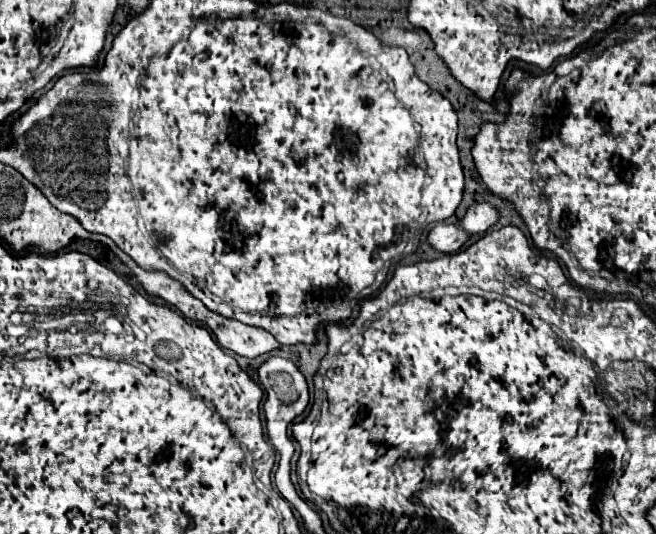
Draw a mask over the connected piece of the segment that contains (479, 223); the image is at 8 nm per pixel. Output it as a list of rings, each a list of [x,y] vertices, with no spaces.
[[[472,204],[462,220],[458,220],[458,226],[466,230],[468,234],[482,234],[486,232],[494,222],[498,220],[498,210],[490,204]]]

